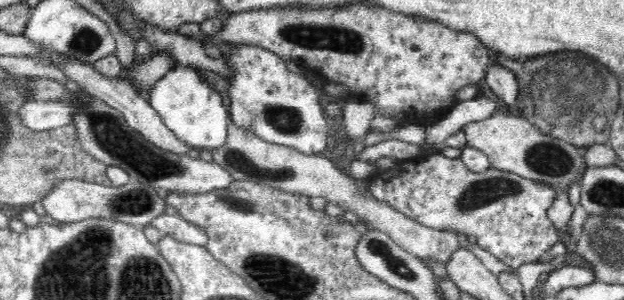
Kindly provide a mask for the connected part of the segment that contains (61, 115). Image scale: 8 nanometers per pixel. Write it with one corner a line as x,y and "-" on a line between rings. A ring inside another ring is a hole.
67,98
50,102
39,100
25,103
19,111
19,116
27,128
47,131
69,126
77,111
79,111
79,104

